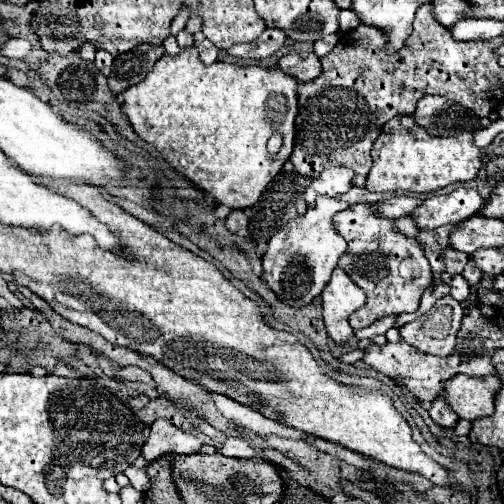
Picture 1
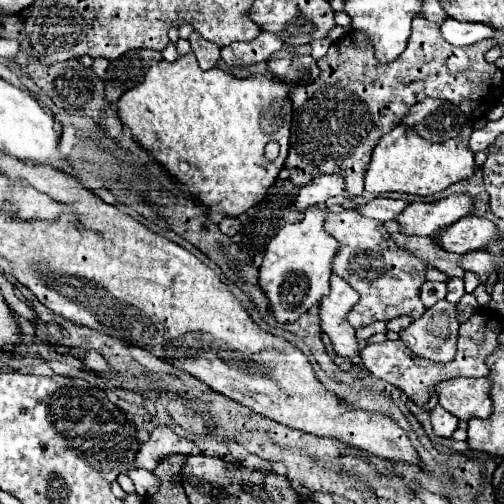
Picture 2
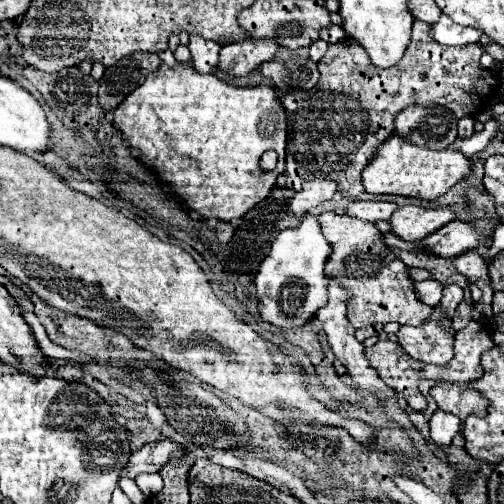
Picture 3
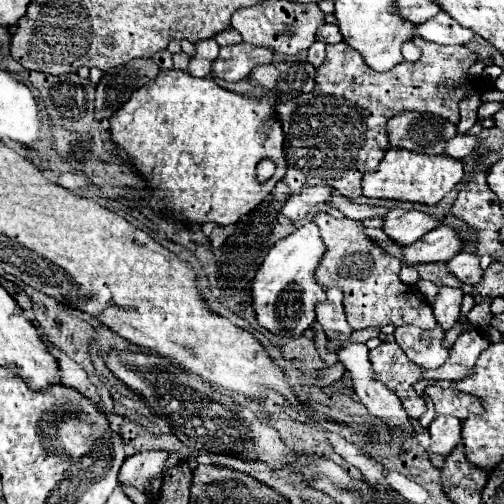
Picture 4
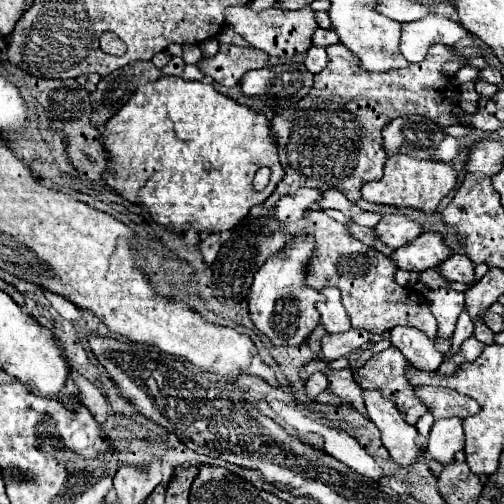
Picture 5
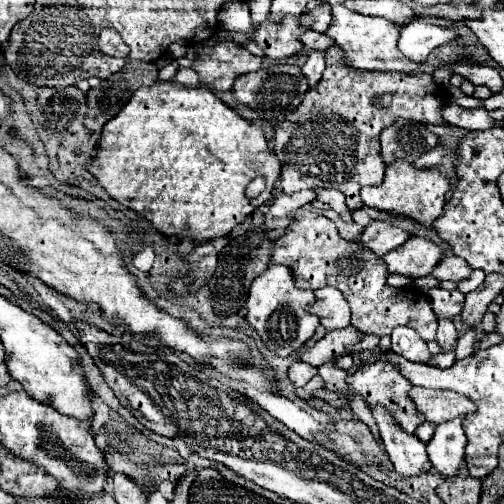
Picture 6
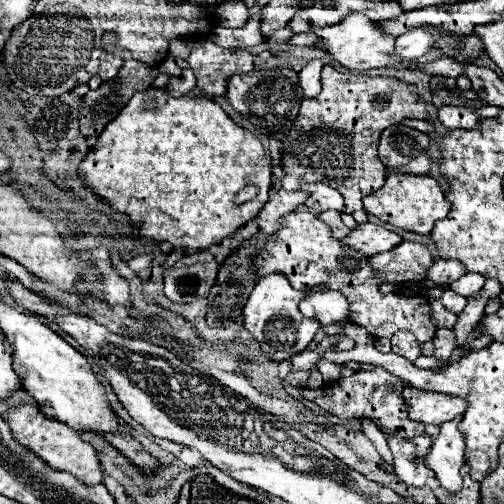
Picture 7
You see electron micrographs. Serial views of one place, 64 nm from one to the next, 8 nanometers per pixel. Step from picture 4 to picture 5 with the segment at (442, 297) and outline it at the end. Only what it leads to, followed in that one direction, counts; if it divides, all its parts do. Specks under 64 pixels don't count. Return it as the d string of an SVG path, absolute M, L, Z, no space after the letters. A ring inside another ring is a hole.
M438 288L430 290L426 294L426 300L438 320L438 338L450 338L456 326L456 318L464 310L464 292Z

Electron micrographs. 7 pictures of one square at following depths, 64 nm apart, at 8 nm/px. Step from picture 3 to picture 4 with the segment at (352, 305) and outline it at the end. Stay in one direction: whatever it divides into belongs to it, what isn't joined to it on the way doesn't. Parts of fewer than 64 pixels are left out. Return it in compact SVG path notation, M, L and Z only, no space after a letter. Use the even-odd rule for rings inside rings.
M318 212L314 216L314 222L320 228L320 236L326 244L320 268L316 268L316 282L322 288L338 286L342 290L346 318L354 330L370 326L384 328L386 324L412 324L422 330L432 330L436 326L436 318L432 314L430 304L422 302L412 292L412 288L398 278L400 260L382 252L370 238L366 238L362 232L362 222L350 218L336 220L326 212Z

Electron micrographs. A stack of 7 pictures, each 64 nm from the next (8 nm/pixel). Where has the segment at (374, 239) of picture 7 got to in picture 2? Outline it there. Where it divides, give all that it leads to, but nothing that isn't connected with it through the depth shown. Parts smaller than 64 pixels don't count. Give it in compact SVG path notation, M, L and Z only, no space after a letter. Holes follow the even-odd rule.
M454 194L432 204L408 204L408 208L404 208L400 216L396 216L396 222L408 236L434 236L440 228L454 224L472 208L472 200L466 194Z

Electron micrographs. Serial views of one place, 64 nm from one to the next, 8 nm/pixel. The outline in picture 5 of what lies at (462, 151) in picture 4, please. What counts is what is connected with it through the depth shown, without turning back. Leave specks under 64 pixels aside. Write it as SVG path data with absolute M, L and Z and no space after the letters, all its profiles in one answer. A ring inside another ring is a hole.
M448 136L448 138L444 138L442 144L436 148L436 152L432 154L432 160L438 160L438 162L450 162L462 148L464 148L464 146L462 146L456 138Z

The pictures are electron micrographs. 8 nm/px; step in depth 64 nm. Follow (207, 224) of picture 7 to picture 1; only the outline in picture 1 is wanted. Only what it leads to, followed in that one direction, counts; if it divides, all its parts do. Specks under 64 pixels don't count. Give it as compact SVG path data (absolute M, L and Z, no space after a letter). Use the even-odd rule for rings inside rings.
M192 46L180 50L176 56L164 54L140 84L128 88L122 94L122 112L134 132L144 142L150 142L178 174L186 176L200 190L212 196L216 204L228 206L230 210L246 210L256 204L264 188L274 180L292 152L294 120L298 114L296 88L298 82L278 68L238 68L224 62L204 66L198 58L198 50ZM274 132L280 132L284 140L278 154L270 154L266 150L266 142Z

